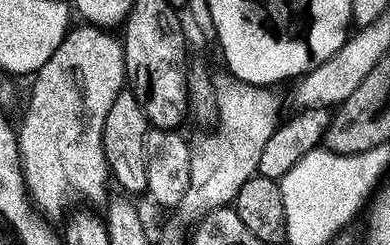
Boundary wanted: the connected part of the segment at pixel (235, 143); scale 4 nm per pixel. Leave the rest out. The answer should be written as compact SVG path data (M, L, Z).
M221 73L214 79L216 88L216 136L200 139L191 144L190 185L184 194L182 211L195 217L203 217L210 211L229 206L235 200L238 189L257 174L258 157L266 141L275 133L276 99L271 86L255 87L244 83L232 75Z

